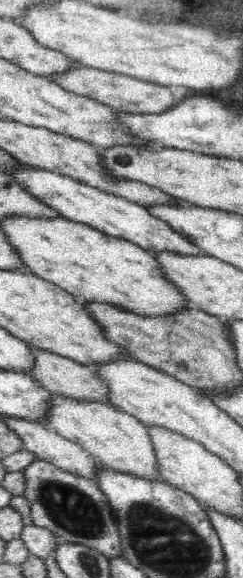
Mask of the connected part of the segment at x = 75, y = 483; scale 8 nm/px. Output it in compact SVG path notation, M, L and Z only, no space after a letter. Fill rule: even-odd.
M37 457L22 472L26 487L21 495L30 502L30 516L35 526L46 527L64 541L85 545L109 559L123 555L116 519L96 481L64 471Z

